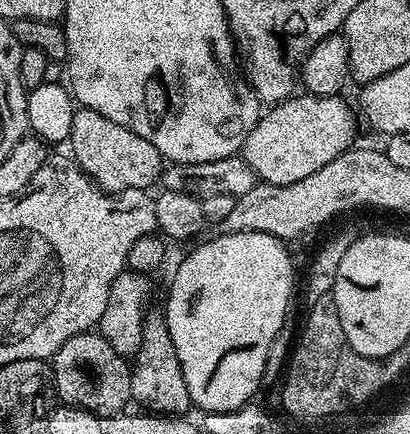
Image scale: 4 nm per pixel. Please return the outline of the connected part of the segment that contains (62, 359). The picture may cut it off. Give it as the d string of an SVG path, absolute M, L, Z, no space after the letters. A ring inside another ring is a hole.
M88 330L64 341L52 357L52 370L54 390L63 404L79 407L99 417L113 417L125 412L126 402L131 402L131 364L127 356L116 353L116 349L108 345L101 333Z

